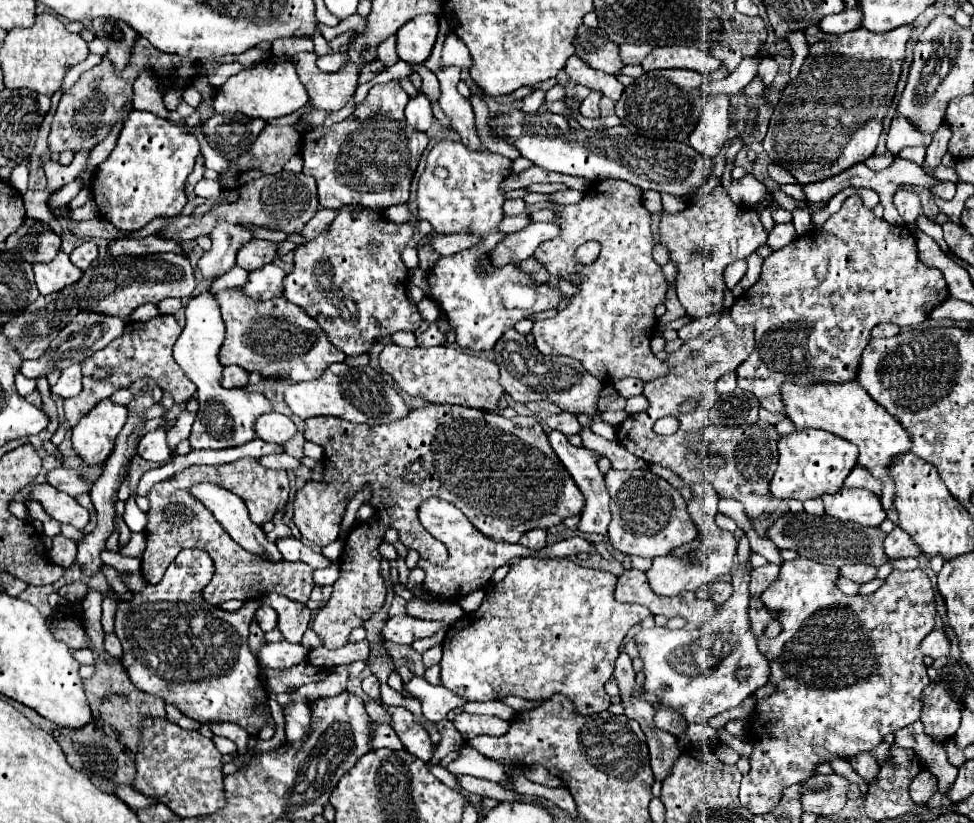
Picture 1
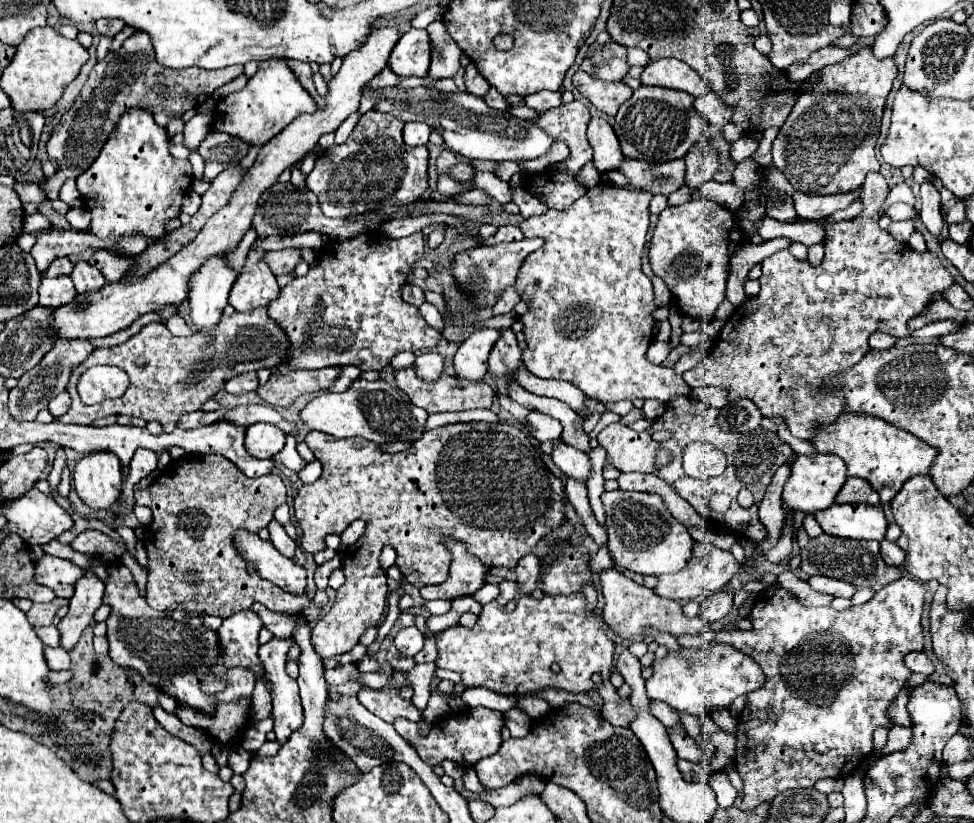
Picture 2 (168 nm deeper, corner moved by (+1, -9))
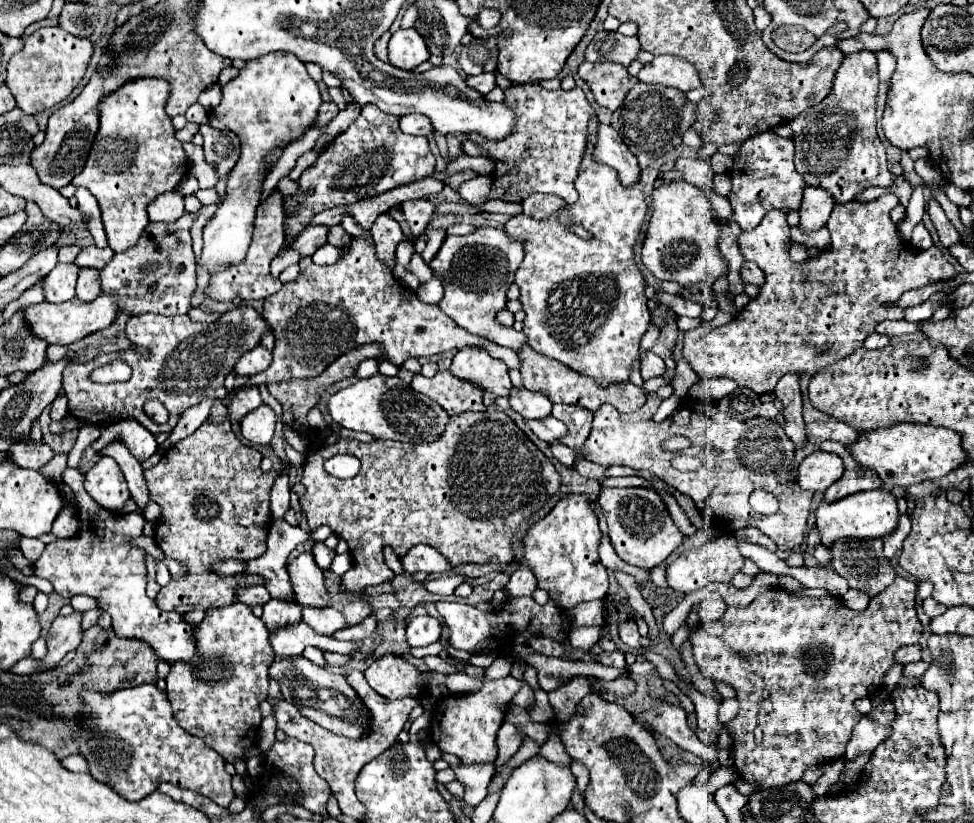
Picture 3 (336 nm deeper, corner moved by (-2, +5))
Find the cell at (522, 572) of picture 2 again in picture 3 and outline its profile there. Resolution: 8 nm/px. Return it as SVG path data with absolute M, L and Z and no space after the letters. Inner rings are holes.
M520 562L518 570L510 576L506 588L512 596L532 596L532 592L536 590L536 576L532 574L530 566Z

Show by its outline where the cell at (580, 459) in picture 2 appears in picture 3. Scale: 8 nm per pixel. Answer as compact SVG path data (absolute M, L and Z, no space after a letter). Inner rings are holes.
M548 416L544 420L526 420L526 422L532 428L532 432L544 442L556 442L556 440L562 440L568 434L566 424L556 420L554 416Z

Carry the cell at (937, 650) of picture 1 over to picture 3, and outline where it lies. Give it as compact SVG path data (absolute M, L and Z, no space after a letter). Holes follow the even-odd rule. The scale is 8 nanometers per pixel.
M920 644L902 646L896 652L896 662L900 662L900 664L910 664L910 662L918 662L918 660L922 660L922 648L920 648Z

